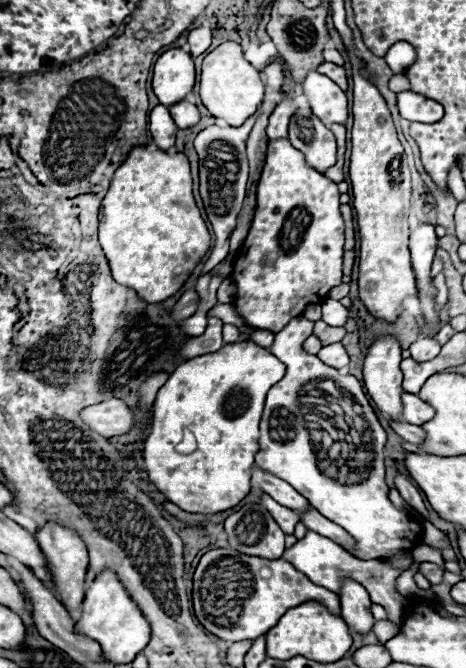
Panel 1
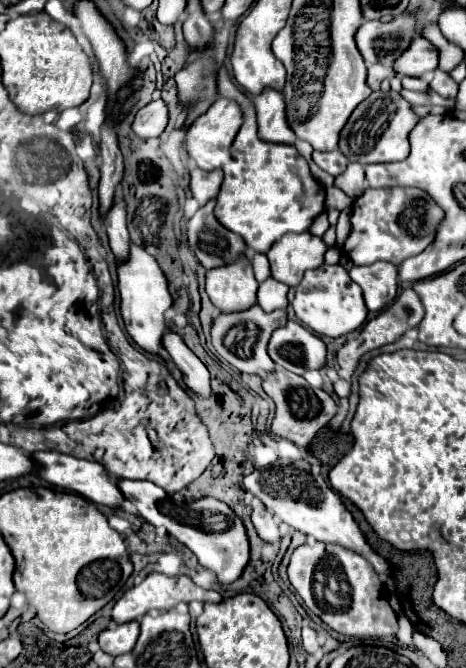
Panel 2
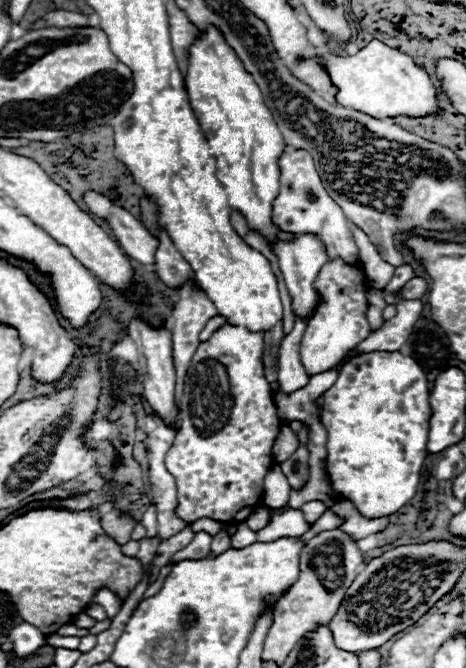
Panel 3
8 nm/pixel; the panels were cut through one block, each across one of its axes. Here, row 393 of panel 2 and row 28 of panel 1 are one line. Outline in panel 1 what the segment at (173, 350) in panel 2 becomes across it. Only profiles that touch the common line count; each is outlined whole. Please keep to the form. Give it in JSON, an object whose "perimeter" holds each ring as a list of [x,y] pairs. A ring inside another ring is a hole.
{"perimeter":[[[200,26],[200,28],[190,30],[190,34],[188,34],[190,54],[192,54],[194,58],[200,56],[200,54],[210,46],[210,40],[212,40],[212,34],[210,34],[210,28],[208,28],[208,26]]]}

